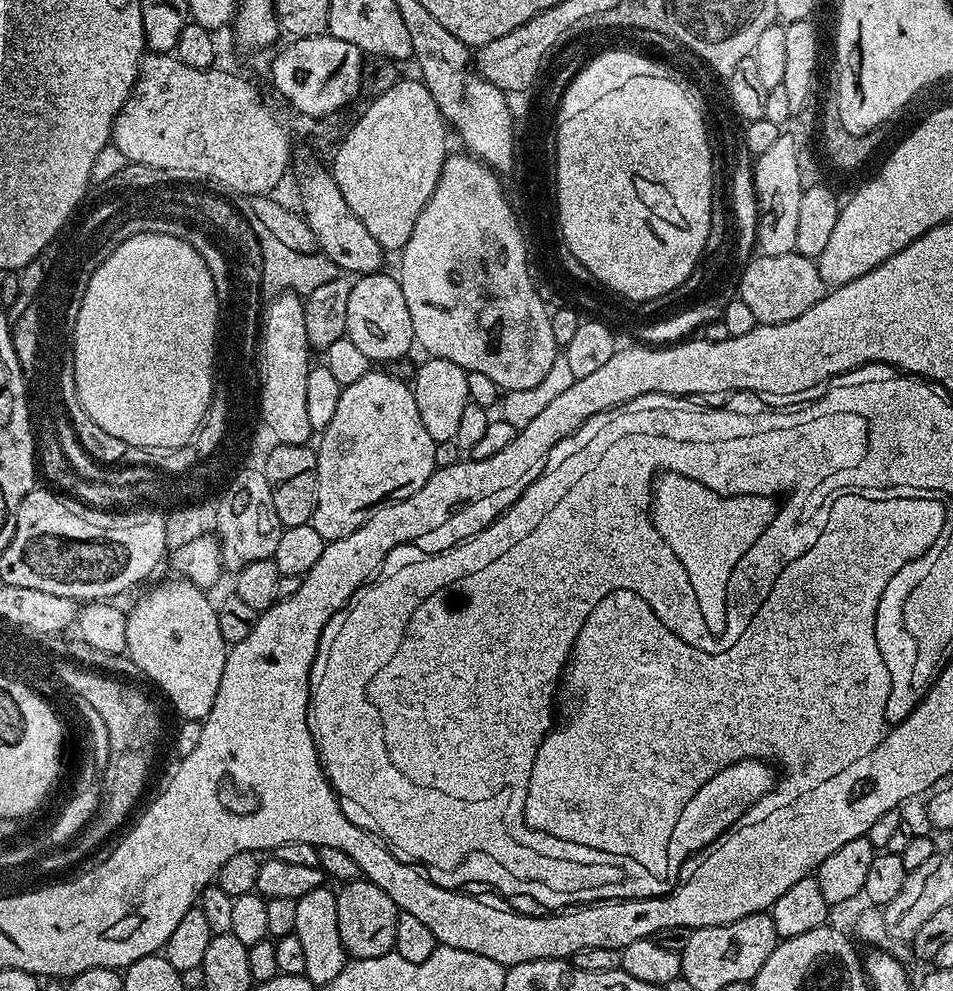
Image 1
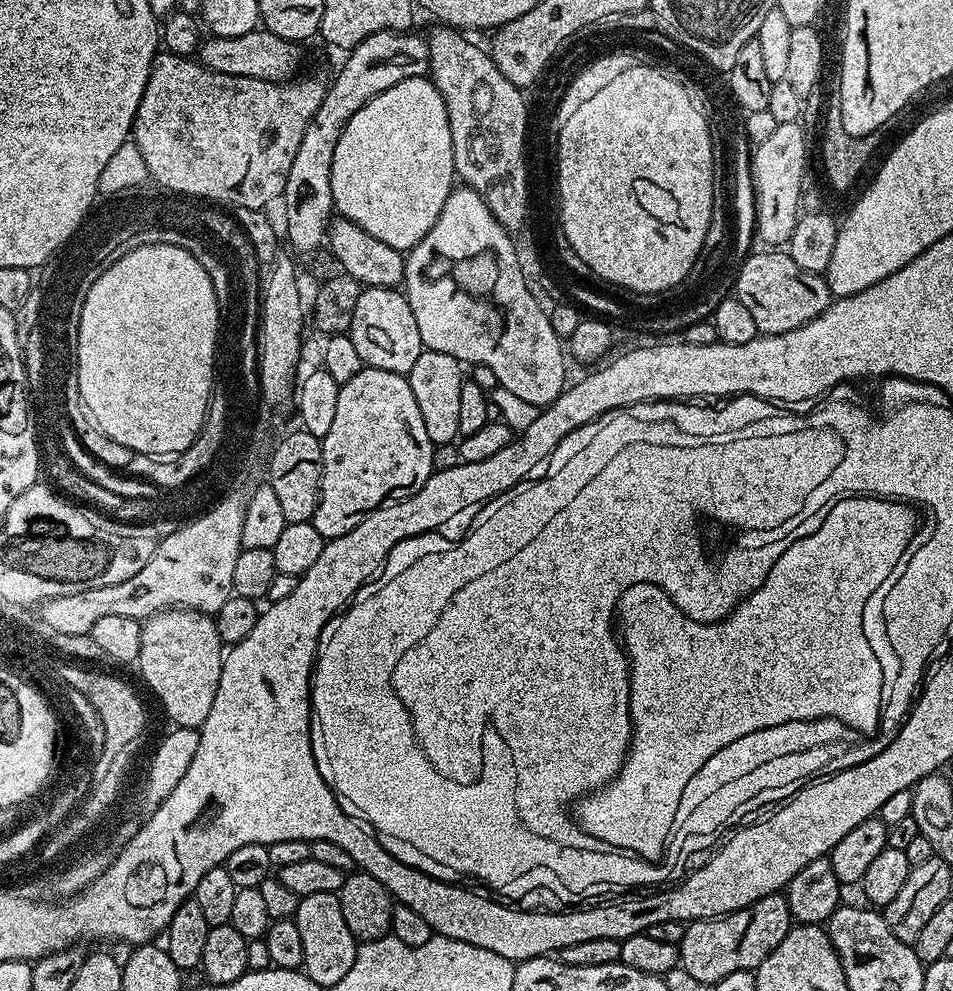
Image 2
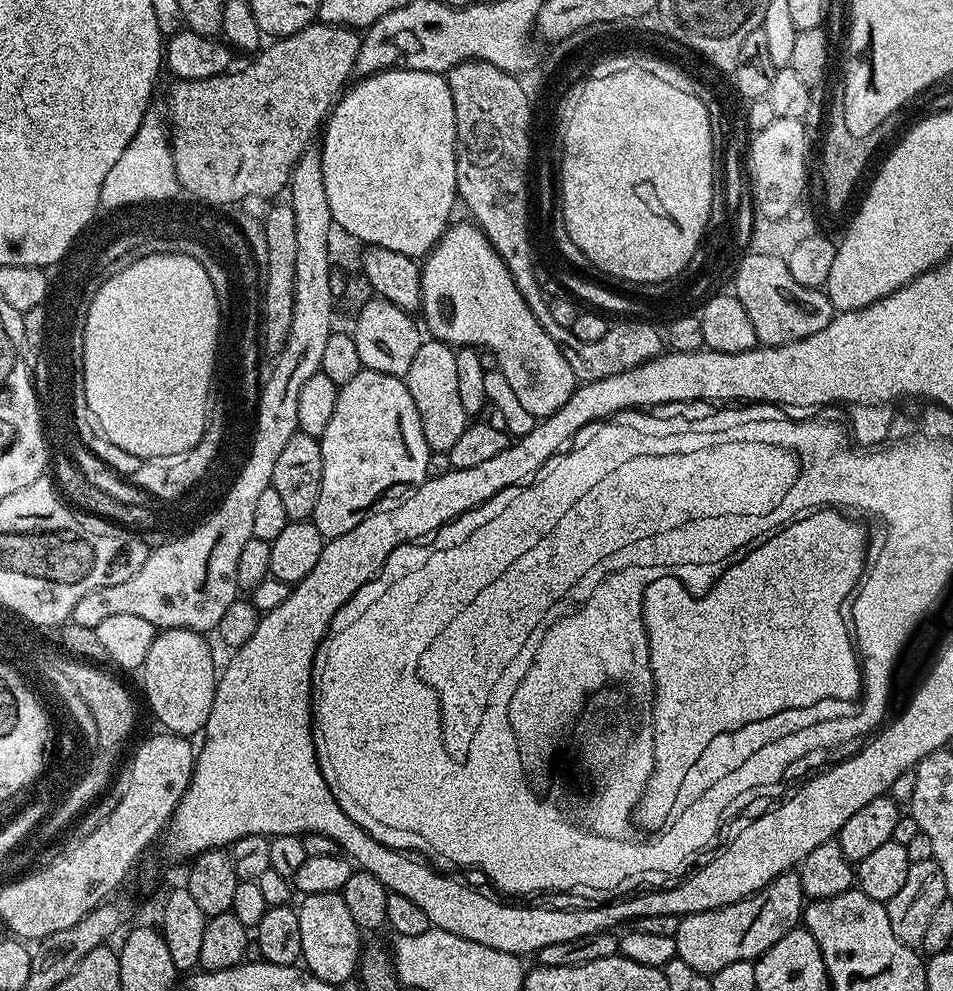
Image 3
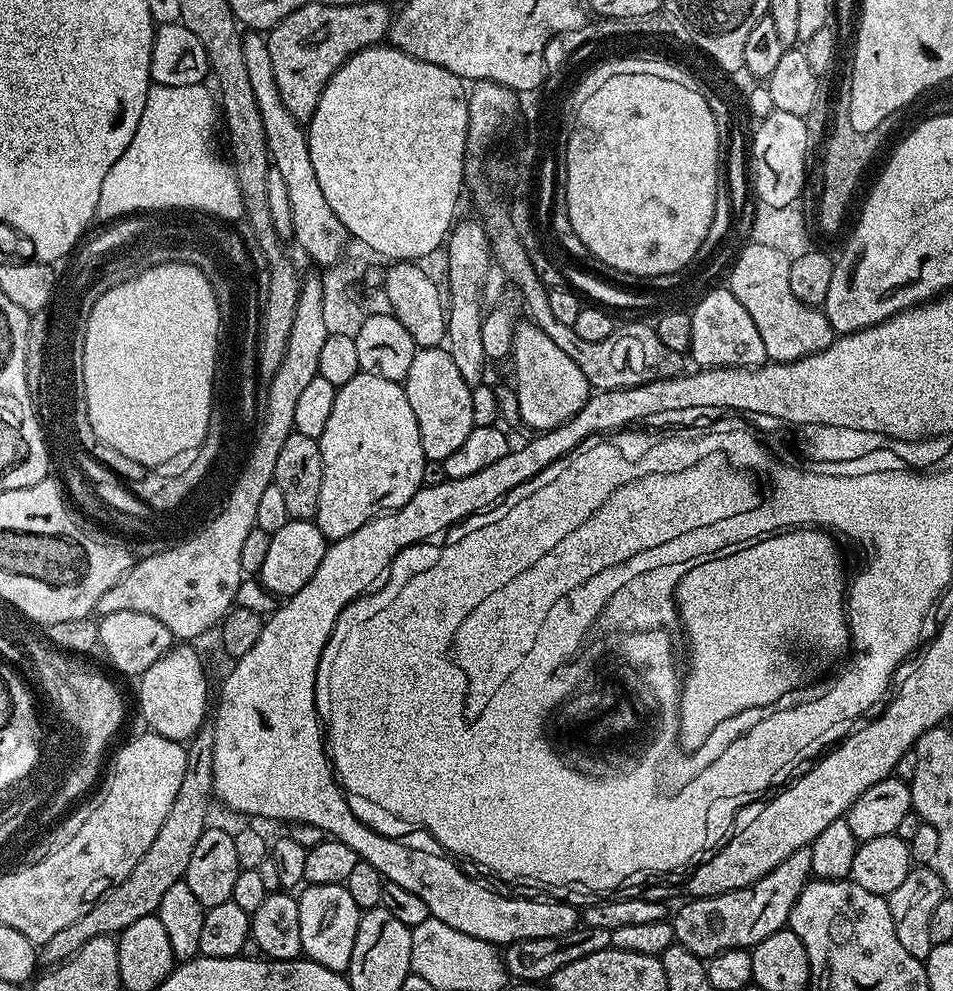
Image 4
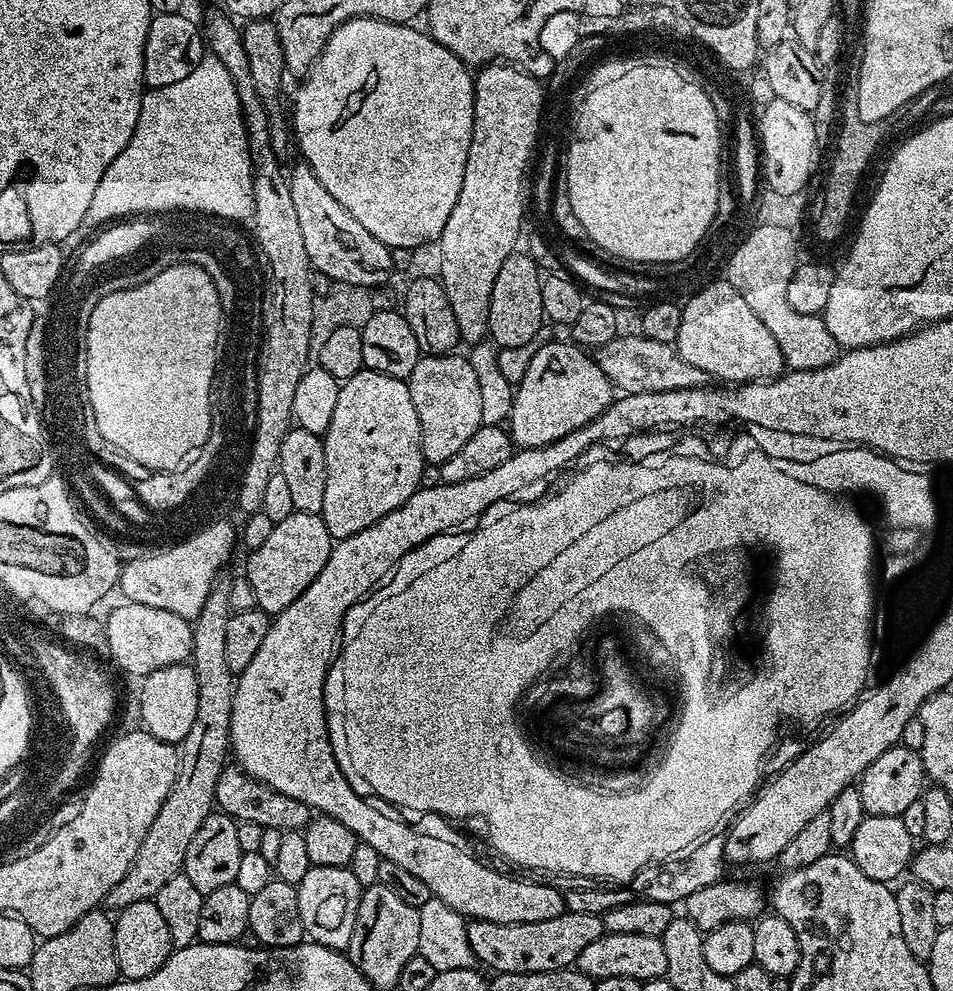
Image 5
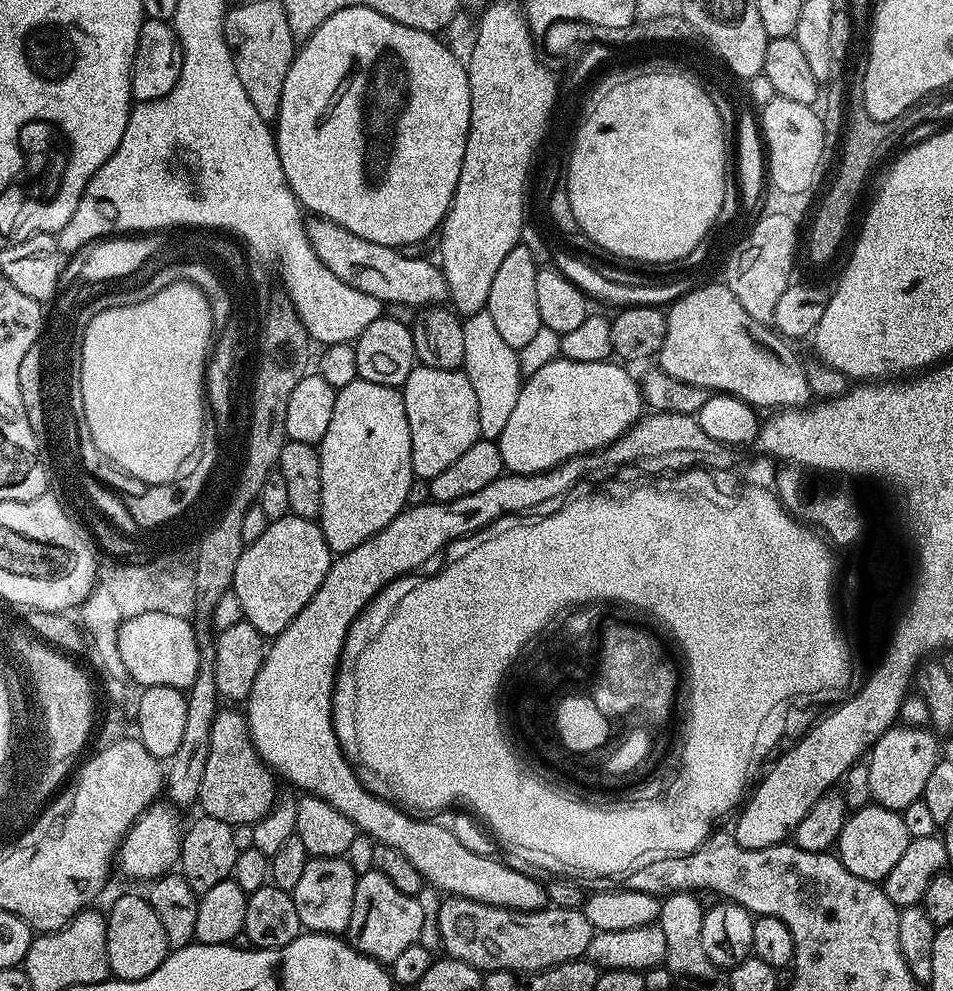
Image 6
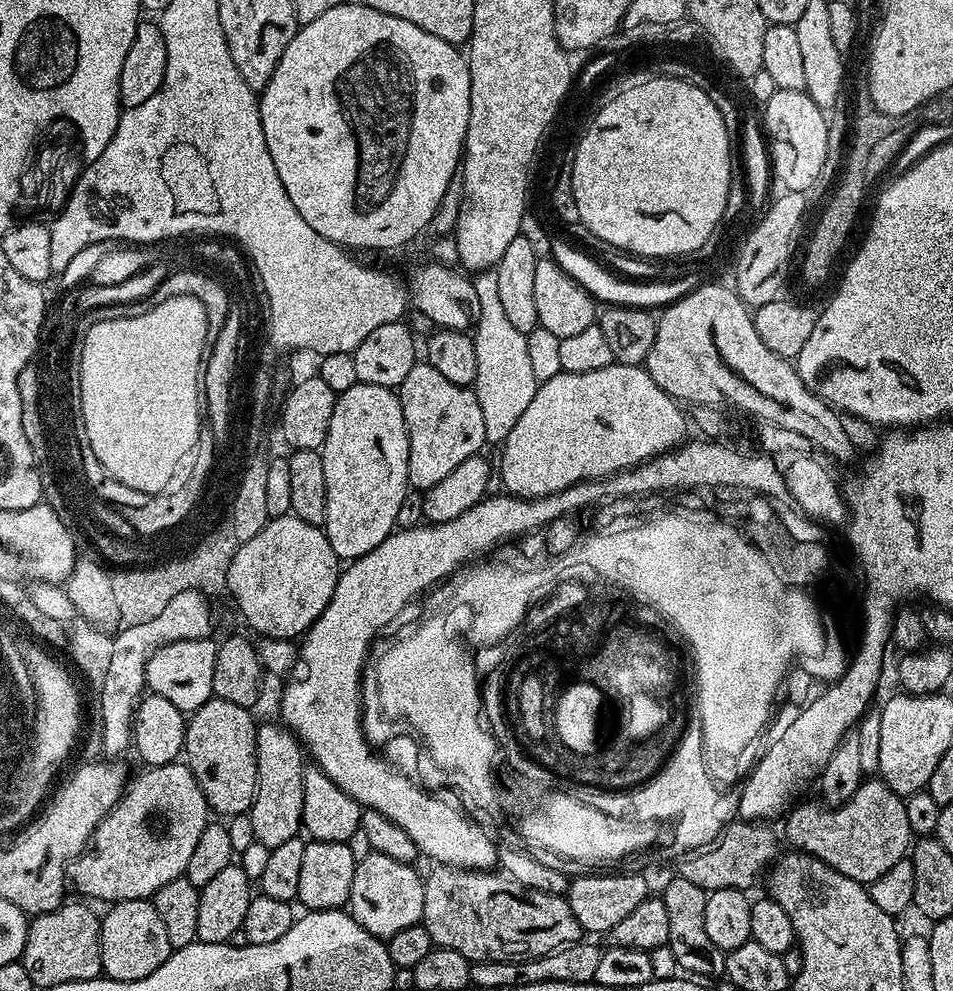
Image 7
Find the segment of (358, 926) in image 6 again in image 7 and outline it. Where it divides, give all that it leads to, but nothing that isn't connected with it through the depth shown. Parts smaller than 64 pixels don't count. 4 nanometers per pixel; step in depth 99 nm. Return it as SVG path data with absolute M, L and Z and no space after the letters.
M374 851L358 860L348 903L351 919L372 936L383 940L406 930L408 926L421 923L425 910L425 888L423 877L416 870L411 864L397 862Z

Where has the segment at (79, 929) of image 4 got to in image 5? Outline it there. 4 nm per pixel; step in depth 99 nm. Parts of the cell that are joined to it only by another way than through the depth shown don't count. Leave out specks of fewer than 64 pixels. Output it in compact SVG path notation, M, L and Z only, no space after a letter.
M217 586L206 598L206 606L202 606L195 620L191 621L190 663L197 682L198 710L194 713L190 731L178 746L174 786L170 786L170 794L166 794L166 802L162 802L162 810L158 810L154 826L150 826L146 838L142 838L142 846L138 846L138 854L130 870L126 870L122 882L118 882L118 886L114 886L114 890L110 890L102 901L105 909L119 910L134 902L156 897L158 890L162 890L170 878L183 873L186 849L194 839L194 834L198 834L198 826L202 826L202 822L213 815L216 786L225 763L223 760L230 756L228 730L234 673L227 668L225 661L225 629L229 615L227 591Z

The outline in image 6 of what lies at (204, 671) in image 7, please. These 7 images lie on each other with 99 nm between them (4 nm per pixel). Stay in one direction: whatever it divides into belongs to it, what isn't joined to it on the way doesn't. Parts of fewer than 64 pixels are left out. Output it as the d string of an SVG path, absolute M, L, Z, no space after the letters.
M144 613L127 617L118 630L118 652L132 678L145 688L170 686L187 690L200 672L200 641L191 619L174 614Z

